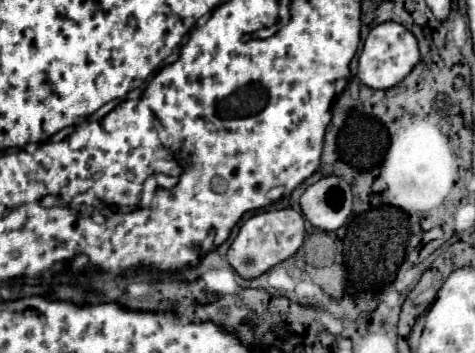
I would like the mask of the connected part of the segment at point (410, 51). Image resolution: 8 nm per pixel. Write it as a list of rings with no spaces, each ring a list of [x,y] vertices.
[[[390,20],[390,22],[374,26],[370,34],[366,36],[362,54],[358,58],[358,78],[368,88],[388,90],[396,86],[398,82],[402,82],[418,64],[418,60],[420,60],[420,50],[418,50],[418,42],[414,34],[406,26]]]

